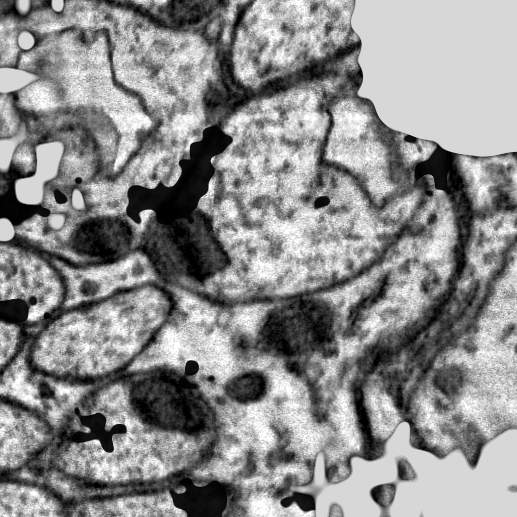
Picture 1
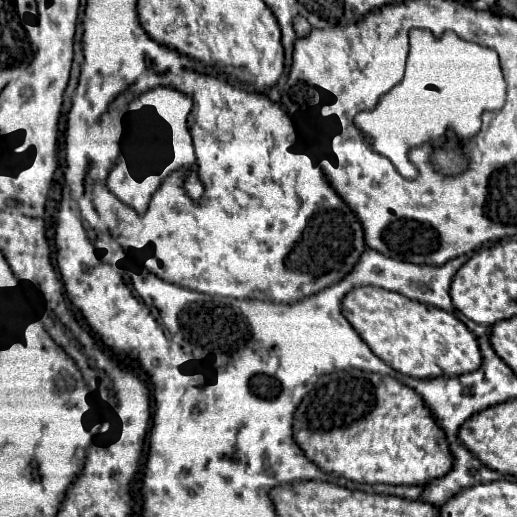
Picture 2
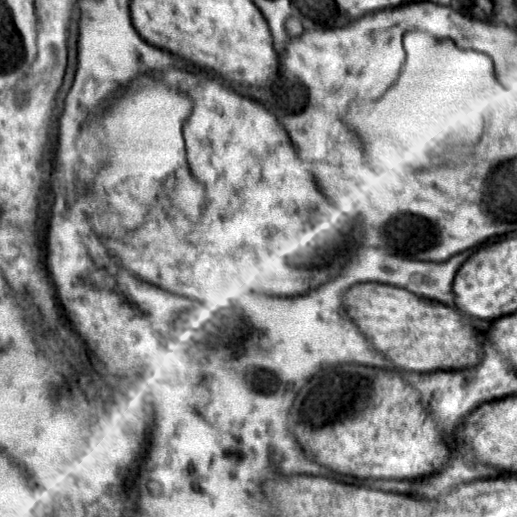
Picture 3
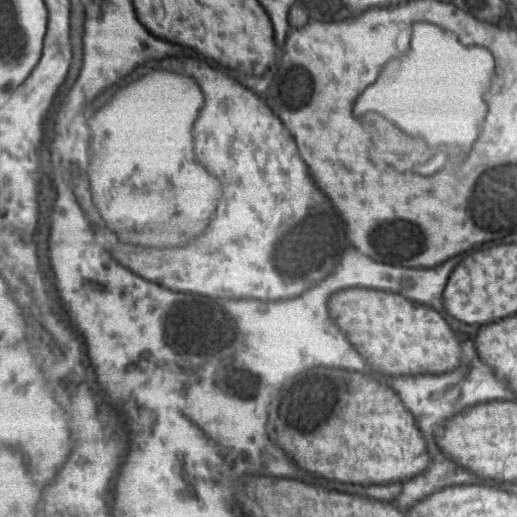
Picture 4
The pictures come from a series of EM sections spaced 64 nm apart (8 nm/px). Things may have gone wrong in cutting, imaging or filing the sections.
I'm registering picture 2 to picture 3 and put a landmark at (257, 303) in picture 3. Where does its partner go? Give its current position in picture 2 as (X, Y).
(253, 309)

